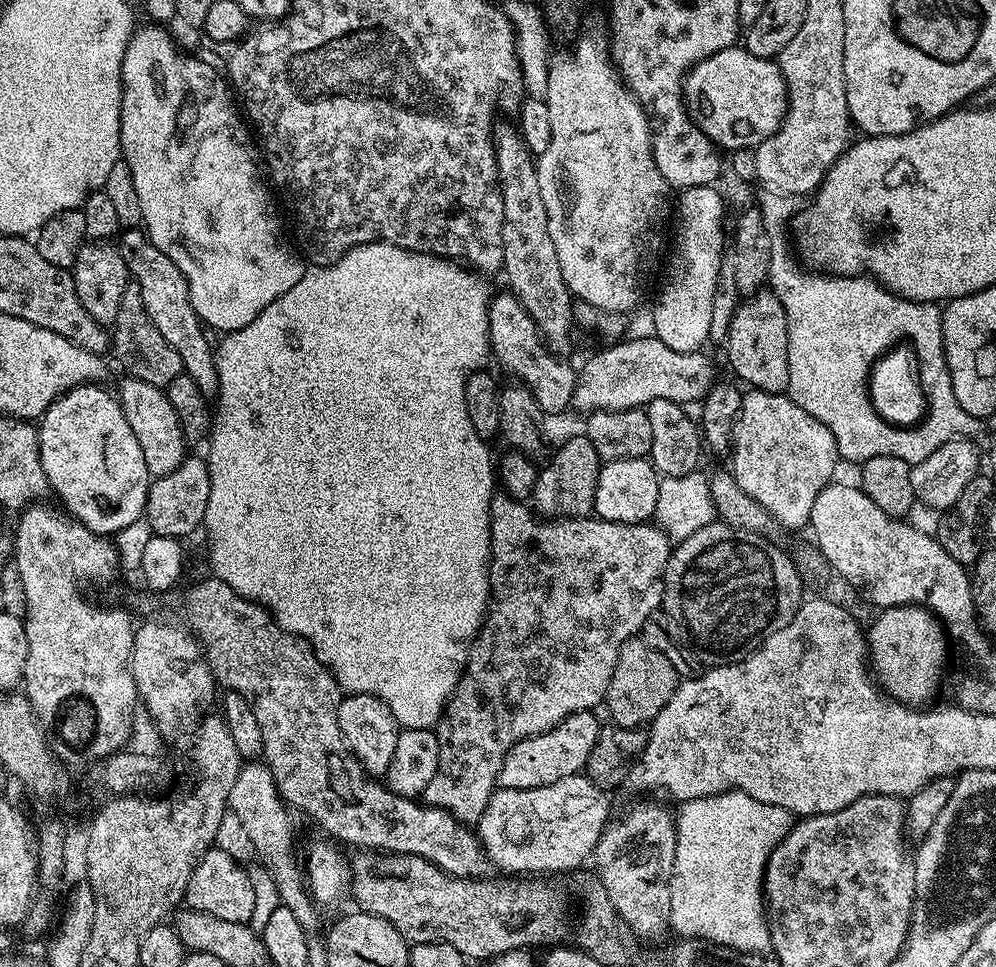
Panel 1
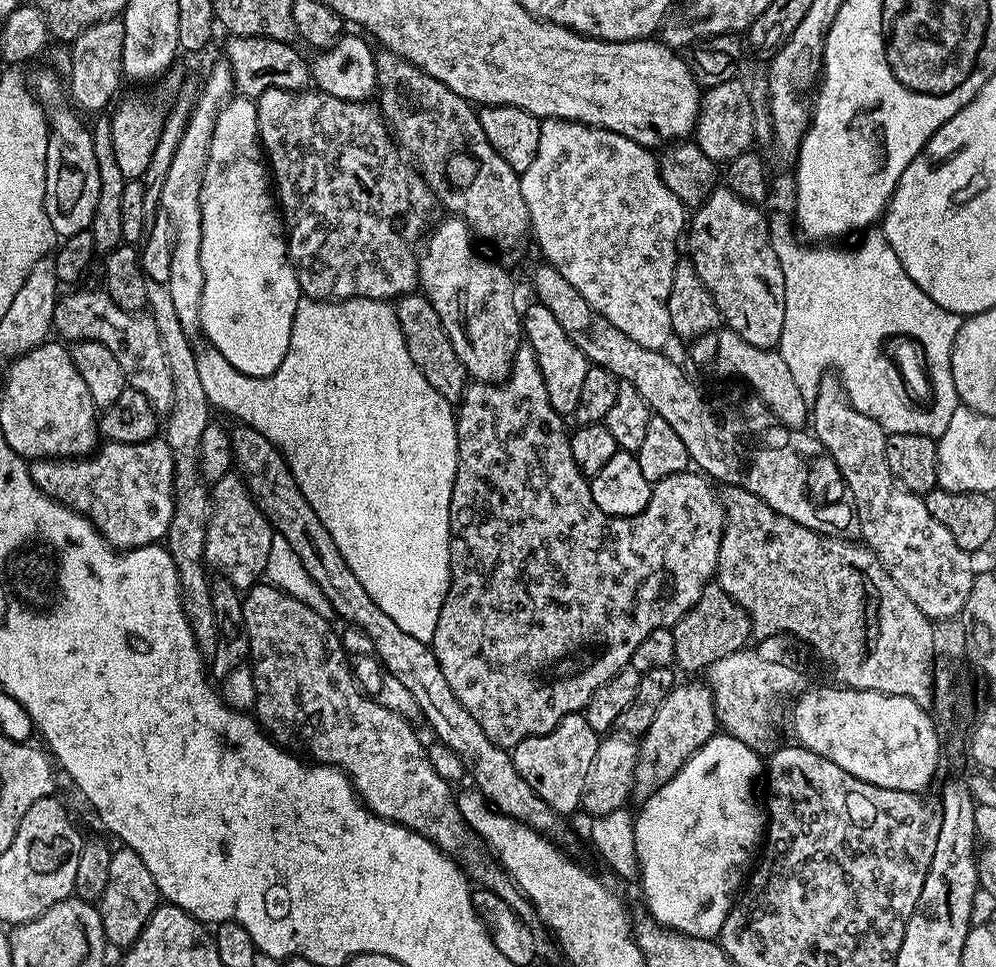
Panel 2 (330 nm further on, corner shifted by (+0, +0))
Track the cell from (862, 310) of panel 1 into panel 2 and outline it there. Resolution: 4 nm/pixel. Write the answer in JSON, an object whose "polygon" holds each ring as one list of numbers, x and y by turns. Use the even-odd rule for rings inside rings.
{"polygon":[[772,216,768,222,768,236,772,239,774,254,778,254,778,262,782,266,784,293,786,294,786,318,782,322,782,338,778,345,780,357,790,369,790,375,798,390,802,390,802,398,809,402,815,400,820,388,820,379,829,370,834,369,848,400,866,418,874,418,878,426,886,434,922,434,938,438,946,434,946,426,954,410,961,407,958,390,954,390,954,370,952,369,952,351,954,338,960,329,962,318,950,310,942,310,930,294,926,294,902,270,902,262,898,262,898,254,894,254,890,242,886,242,883,231,868,230,859,237,857,248,832,248,836,246,813,246,802,242,794,227,793,221,784,216],[884,332,912,332,912,336,920,336,927,349,926,362,930,362,934,370,935,401,932,409,913,409,900,388,900,380,896,380,896,372,892,372,889,360,883,356,880,347,880,336]]}

